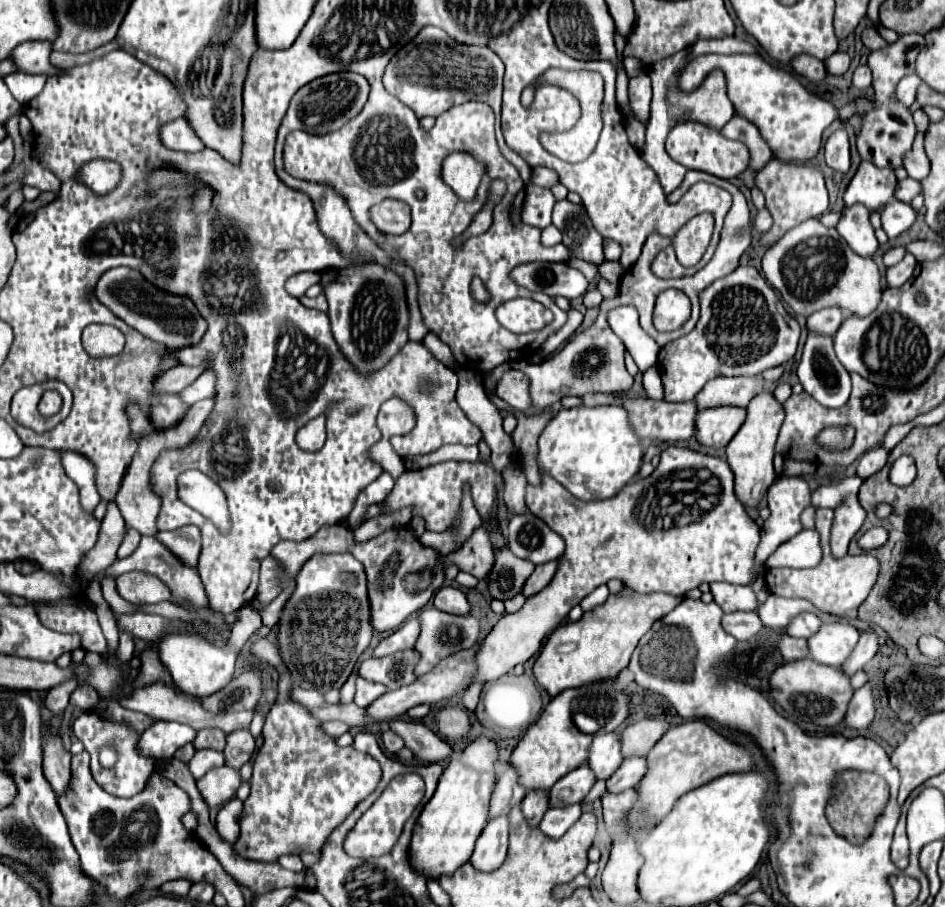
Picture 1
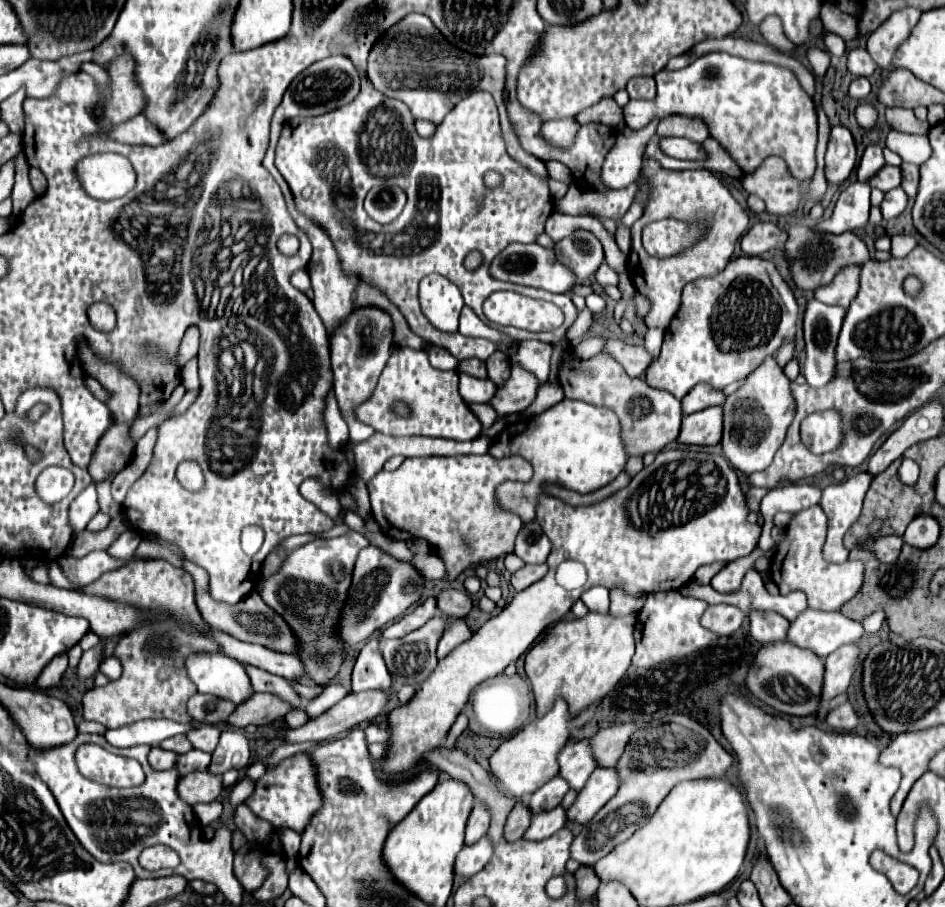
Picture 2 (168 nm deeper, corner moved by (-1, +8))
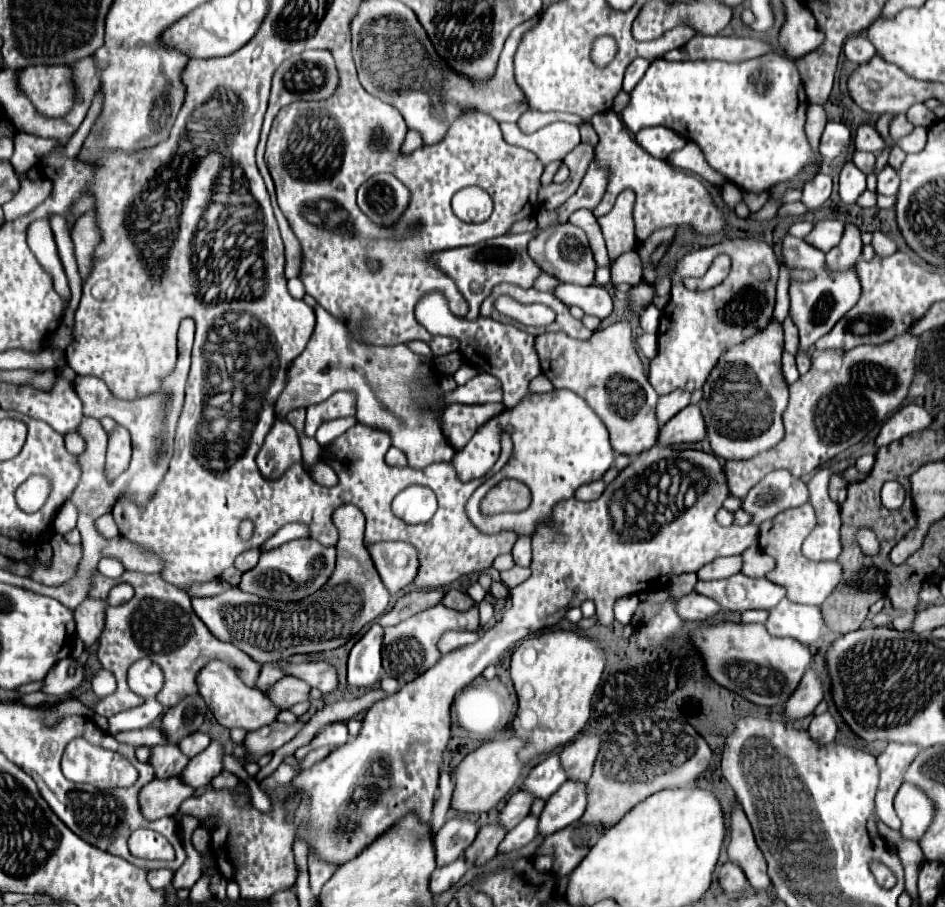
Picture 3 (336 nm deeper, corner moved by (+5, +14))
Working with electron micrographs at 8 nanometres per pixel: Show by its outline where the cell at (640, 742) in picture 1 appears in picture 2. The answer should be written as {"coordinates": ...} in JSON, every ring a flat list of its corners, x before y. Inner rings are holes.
{"coordinates":[[622,723,622,725,612,725,606,729,600,729,594,737,588,739,596,767,614,767,616,759,620,759,632,731,638,727,638,723]]}

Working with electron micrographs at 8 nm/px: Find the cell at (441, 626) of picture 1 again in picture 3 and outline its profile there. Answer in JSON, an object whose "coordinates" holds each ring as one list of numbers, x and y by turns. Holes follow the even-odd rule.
{"coordinates":[[446,631,438,641,438,651,450,653,462,645,474,643,476,639,478,639,478,633,472,633,472,631]]}

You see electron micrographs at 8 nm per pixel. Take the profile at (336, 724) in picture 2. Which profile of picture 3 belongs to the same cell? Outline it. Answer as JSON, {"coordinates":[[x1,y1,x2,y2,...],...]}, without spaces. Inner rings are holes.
{"coordinates":[[300,719,292,725,274,721,274,723,270,723,258,731,250,731,244,739,244,745,250,753,248,761,256,761,258,757,280,749,284,743,294,739,300,733,300,729,304,729,304,725,306,725,306,721,300,721]]}

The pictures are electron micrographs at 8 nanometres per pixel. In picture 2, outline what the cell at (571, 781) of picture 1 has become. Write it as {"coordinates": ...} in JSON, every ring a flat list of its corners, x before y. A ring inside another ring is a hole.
{"coordinates":[[552,777,548,783,544,783,544,785,530,797,530,803,528,803,530,813,536,815,536,813,550,811,550,809,558,807,568,789,570,789,570,787,568,787,568,783,564,783,564,779]]}

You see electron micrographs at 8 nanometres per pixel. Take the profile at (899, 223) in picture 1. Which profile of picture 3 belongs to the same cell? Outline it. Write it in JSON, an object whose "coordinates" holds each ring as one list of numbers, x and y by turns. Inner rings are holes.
{"coordinates":[[886,165,878,173,878,193,880,195,896,195,898,193,898,187,900,187,898,173,890,165]]}

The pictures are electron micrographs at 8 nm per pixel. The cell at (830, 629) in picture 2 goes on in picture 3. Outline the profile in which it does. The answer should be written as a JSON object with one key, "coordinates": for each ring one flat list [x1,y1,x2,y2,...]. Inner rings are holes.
{"coordinates":[[782,599,782,603,770,609,766,629,774,637,792,637,804,645,812,645,824,635,832,633,822,617,820,607,792,603,788,599]]}

